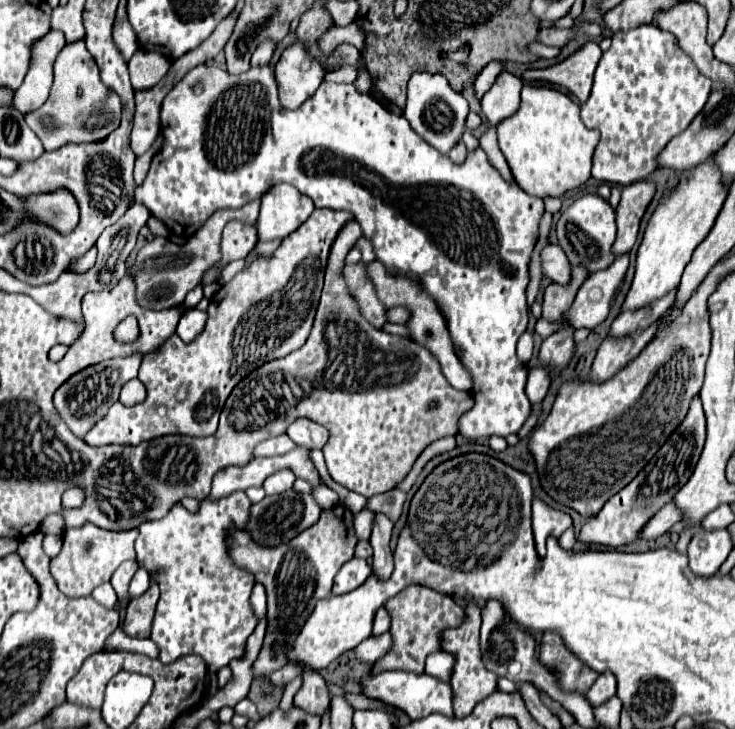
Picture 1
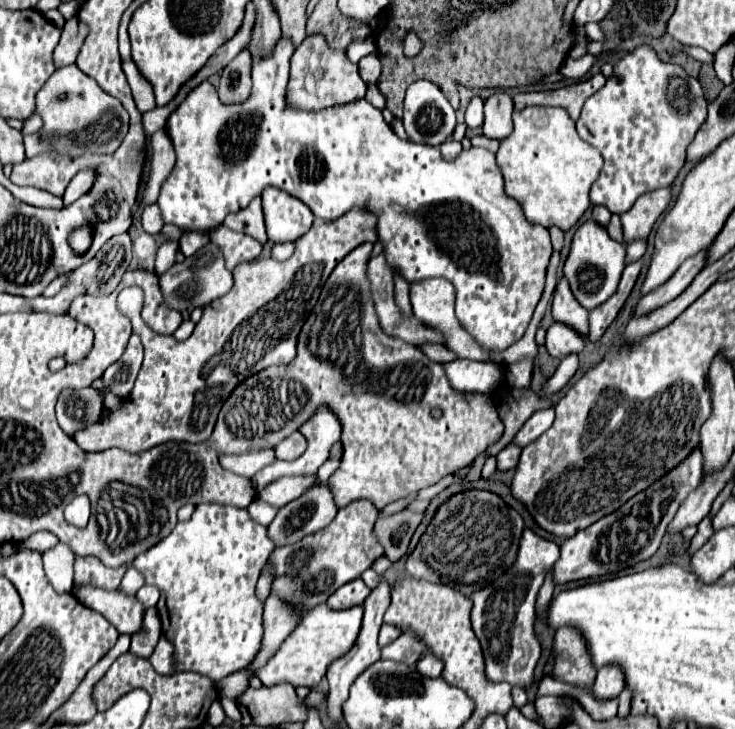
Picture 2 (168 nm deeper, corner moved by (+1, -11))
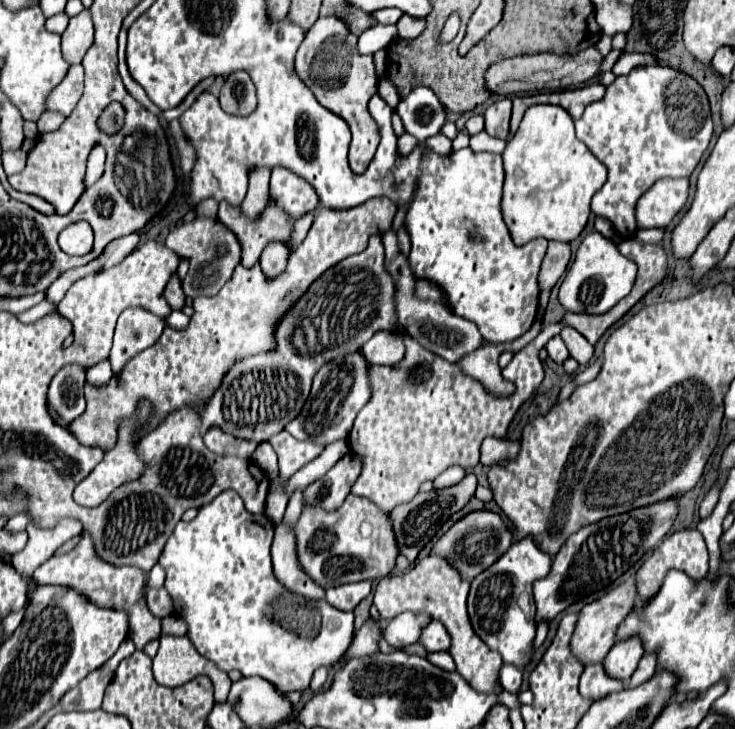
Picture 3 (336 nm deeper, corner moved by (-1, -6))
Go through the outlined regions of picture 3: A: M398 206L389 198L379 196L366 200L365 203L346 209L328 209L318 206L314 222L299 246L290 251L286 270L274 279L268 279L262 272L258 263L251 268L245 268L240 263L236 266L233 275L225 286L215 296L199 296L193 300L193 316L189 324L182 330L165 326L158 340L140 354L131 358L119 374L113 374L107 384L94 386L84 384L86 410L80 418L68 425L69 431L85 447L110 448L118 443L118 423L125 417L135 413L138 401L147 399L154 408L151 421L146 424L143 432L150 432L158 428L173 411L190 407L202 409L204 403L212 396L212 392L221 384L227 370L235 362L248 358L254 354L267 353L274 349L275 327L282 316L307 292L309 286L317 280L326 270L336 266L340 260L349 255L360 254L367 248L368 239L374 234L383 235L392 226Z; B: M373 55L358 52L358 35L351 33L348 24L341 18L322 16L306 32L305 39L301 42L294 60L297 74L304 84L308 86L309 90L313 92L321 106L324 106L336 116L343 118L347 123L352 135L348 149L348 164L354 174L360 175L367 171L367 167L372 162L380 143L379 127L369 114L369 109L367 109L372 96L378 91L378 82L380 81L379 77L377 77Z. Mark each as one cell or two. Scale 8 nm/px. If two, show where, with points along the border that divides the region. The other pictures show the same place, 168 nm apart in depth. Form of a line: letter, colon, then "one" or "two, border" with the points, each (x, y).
A: one
B: one

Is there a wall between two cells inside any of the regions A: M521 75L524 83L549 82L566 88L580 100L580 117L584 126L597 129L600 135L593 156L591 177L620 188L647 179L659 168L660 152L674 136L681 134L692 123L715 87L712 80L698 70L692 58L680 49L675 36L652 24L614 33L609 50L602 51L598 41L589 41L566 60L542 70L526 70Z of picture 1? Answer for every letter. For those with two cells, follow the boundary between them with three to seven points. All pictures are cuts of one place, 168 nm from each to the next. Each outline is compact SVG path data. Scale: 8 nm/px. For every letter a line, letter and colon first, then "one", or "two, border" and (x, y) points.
A: two, border (603, 51), (595, 67), (589, 95), (581, 103)

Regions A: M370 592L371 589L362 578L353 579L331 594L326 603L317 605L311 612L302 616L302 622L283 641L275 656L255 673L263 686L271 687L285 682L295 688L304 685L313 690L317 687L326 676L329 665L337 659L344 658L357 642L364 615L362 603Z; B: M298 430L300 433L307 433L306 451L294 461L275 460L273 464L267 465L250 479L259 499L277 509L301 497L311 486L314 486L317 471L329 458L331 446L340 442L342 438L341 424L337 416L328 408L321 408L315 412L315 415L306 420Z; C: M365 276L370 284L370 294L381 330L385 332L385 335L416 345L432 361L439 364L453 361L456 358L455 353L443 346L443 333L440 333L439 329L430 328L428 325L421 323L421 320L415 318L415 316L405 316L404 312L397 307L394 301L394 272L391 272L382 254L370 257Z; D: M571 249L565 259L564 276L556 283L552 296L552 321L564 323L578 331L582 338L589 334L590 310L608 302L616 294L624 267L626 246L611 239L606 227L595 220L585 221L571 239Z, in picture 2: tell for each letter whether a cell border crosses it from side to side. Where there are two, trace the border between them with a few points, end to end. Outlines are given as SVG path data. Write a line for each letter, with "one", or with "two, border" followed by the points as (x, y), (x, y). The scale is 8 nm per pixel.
A: two, border (325, 603), (333, 609), (348, 608), (357, 604), (361, 605)
B: two, border (315, 476), (283, 476), (269, 482), (258, 494)
C: two, border (415, 344), (424, 341), (442, 344)
D: two, border (564, 275), (573, 297), (589, 310)

